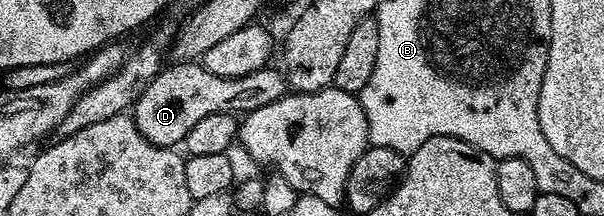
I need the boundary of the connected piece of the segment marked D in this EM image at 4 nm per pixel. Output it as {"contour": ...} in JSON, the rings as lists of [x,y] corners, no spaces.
{"contour":[[[198,61],[164,65],[149,88],[145,88],[145,92],[141,92],[135,101],[133,117],[137,128],[141,136],[153,144],[178,147],[193,124],[205,120],[205,116],[213,116],[217,112],[229,114],[265,108],[265,104],[273,104],[273,100],[288,93],[286,77],[280,71],[278,74],[271,69],[249,72],[240,78],[226,78],[213,76],[213,72],[209,72]]]}

